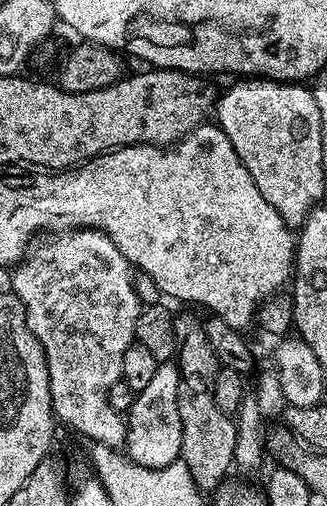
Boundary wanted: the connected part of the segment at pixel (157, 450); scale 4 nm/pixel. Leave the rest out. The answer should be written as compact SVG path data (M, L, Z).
M173 361L159 362L148 388L137 391L128 412L125 455L137 465L162 469L182 457L182 429L178 411L178 367Z

